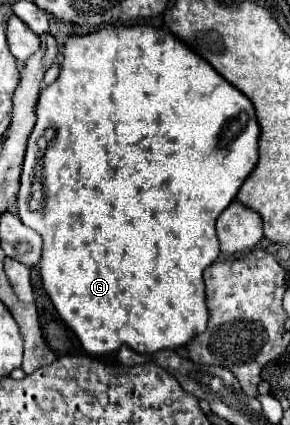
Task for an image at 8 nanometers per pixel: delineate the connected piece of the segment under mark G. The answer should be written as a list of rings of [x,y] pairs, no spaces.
[[[150,25],[132,27],[104,27],[86,35],[68,35],[62,47],[62,63],[58,79],[48,85],[38,99],[38,121],[28,139],[28,153],[24,159],[24,173],[18,193],[18,213],[26,227],[42,233],[44,253],[40,273],[46,293],[56,311],[78,335],[82,347],[92,355],[114,353],[122,345],[138,353],[154,353],[160,349],[184,347],[196,333],[204,331],[208,309],[204,305],[202,273],[212,265],[220,253],[216,237],[218,215],[236,199],[238,189],[258,163],[260,125],[252,101],[232,87],[206,59],[186,47],[184,41],[170,31]]]

